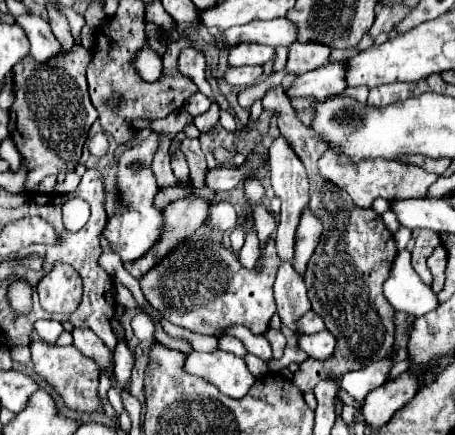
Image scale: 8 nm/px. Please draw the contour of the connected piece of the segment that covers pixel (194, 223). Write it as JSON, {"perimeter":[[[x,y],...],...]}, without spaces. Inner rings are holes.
{"perimeter":[[[186,197],[186,199],[178,199],[178,201],[172,201],[170,205],[166,205],[166,209],[164,209],[164,233],[162,233],[162,239],[160,239],[160,243],[148,253],[148,255],[144,255],[142,259],[138,259],[138,261],[134,261],[134,263],[124,263],[124,269],[132,275],[132,277],[136,277],[136,279],[140,279],[142,275],[146,275],[160,259],[164,259],[164,257],[168,257],[180,243],[184,243],[184,241],[188,241],[193,235],[199,237],[205,237],[206,239],[211,239],[215,243],[223,244],[227,249],[231,248],[230,242],[230,233],[231,231],[226,231],[224,233],[220,231],[216,231],[216,229],[212,229],[205,225],[204,221],[206,221],[206,217],[208,217],[208,203],[202,199],[202,197]]]}

